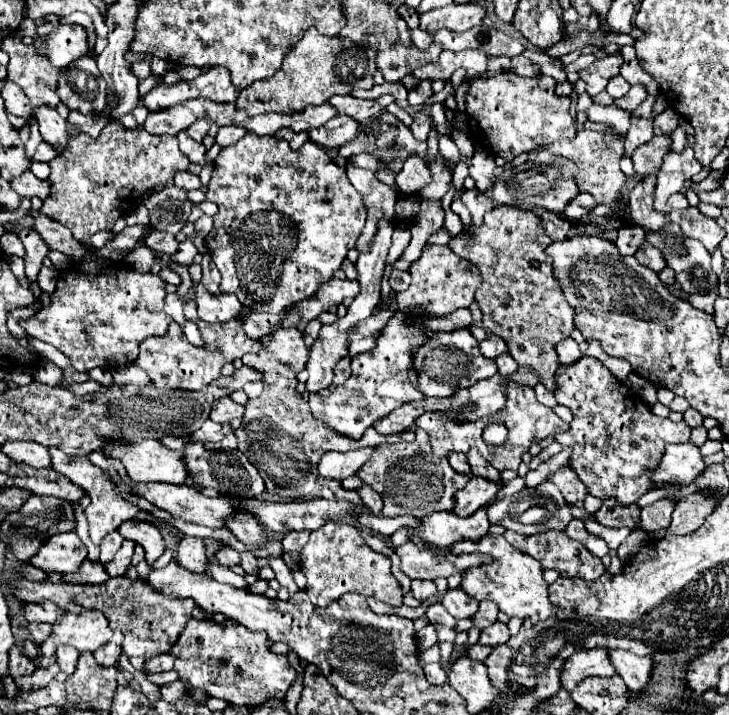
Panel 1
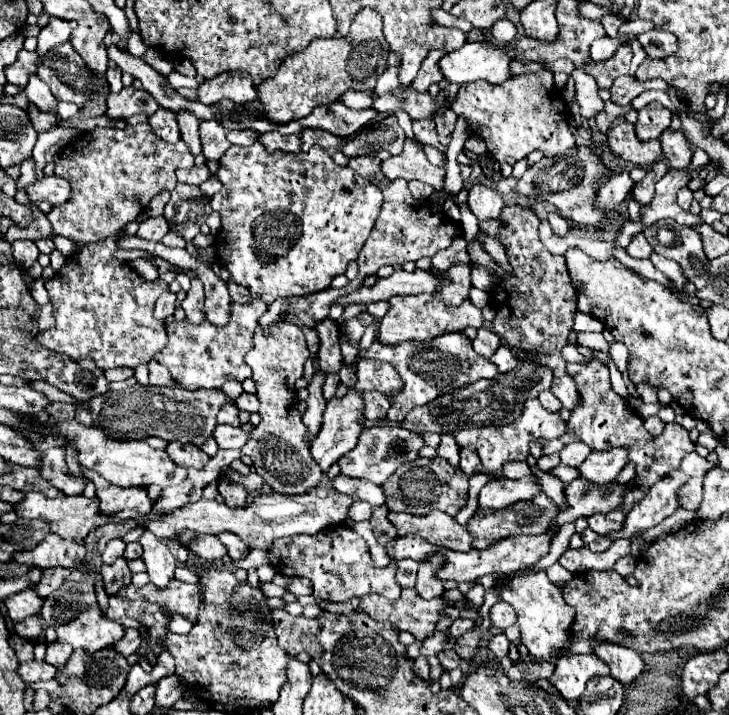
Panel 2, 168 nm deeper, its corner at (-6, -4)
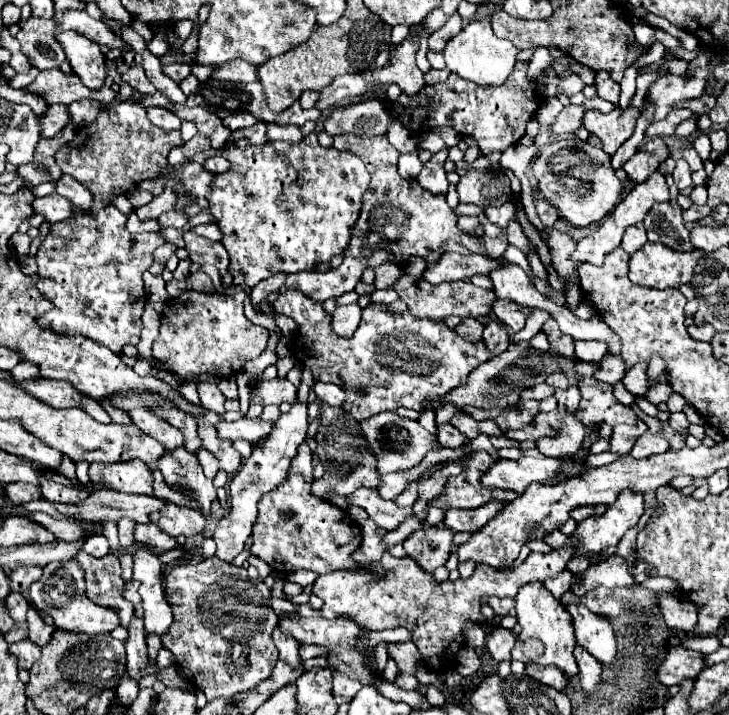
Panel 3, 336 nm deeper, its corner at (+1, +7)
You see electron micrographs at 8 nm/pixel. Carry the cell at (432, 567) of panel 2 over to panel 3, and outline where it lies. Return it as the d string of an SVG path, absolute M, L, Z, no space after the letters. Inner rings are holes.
M425 526L413 532L403 542L405 552L419 562L423 570L429 574L435 572L435 568L443 566L449 558L451 552L451 542L453 542L453 530L443 528L443 526Z

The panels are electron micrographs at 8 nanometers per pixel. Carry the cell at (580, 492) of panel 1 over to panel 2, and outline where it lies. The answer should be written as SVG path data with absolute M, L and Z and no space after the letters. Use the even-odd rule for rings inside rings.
M618 447L606 453L590 453L580 465L580 477L584 475L588 483L610 483L628 463L628 451Z

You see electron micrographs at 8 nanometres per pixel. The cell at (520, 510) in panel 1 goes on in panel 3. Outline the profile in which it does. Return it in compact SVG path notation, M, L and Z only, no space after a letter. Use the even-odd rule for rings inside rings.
M489 502L481 508L475 510L457 510L457 508L449 508L445 512L443 524L455 532L479 532L493 516L497 516L497 512L501 510L499 502Z

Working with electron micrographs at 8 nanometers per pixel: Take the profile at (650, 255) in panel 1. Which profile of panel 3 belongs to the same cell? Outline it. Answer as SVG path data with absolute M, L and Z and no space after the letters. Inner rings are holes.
M647 242L639 252L631 256L629 280L647 288L679 288L689 284L693 278L693 268L705 252L677 252L665 244Z

